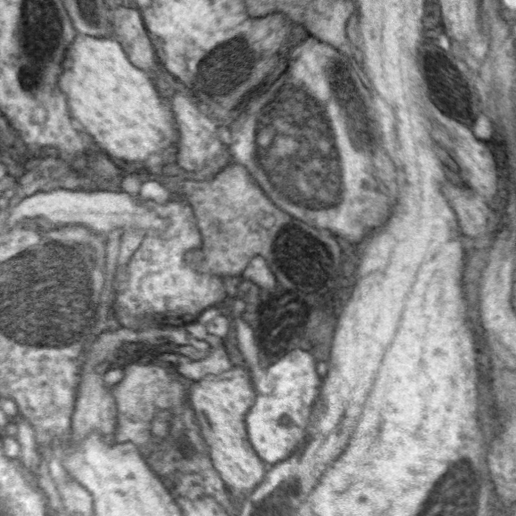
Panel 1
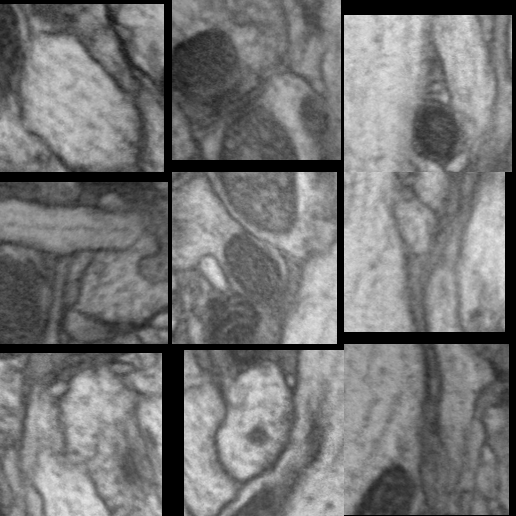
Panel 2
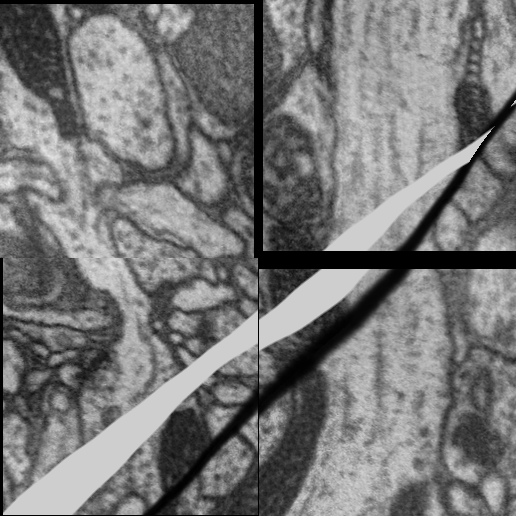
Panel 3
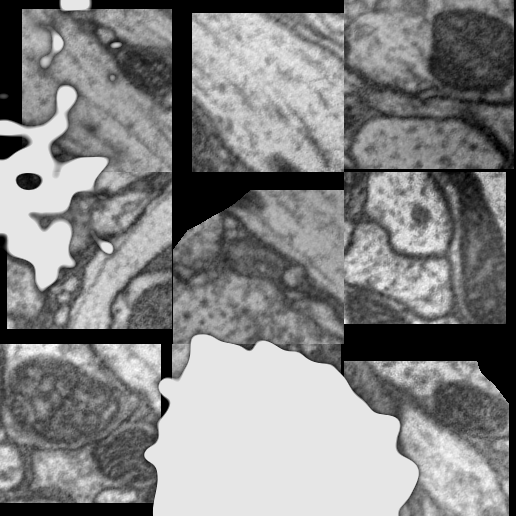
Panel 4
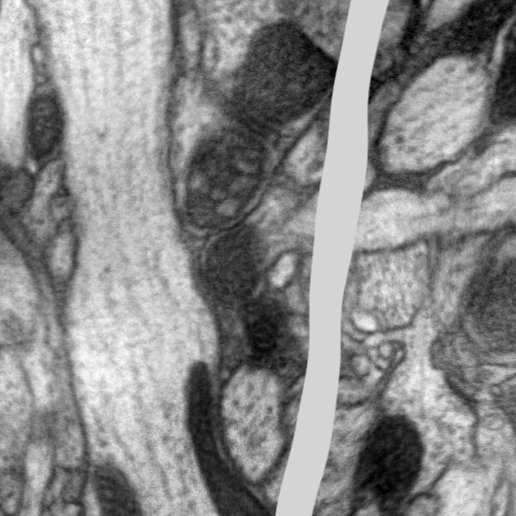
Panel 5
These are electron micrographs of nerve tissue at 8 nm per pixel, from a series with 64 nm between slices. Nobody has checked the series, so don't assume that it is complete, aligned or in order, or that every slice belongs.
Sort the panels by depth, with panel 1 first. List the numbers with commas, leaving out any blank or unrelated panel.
1, 2, 4, 5, 3

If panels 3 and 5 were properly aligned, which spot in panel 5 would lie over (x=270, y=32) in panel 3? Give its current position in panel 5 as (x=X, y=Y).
(x=241, y=66)

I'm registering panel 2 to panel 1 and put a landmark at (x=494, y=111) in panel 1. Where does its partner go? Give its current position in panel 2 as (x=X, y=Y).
(x=475, y=151)

